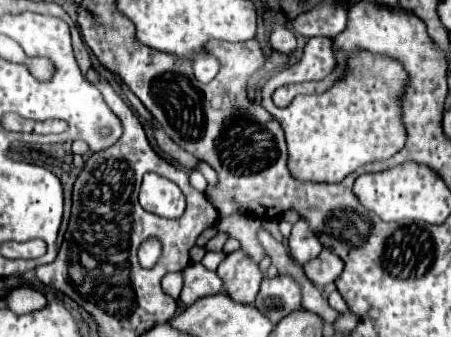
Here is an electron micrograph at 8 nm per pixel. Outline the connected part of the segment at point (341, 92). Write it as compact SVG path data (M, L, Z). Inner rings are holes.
M311 37L303 49L301 61L267 81L261 95L263 107L281 123L289 147L289 171L299 181L339 183L355 169L393 157L405 145L405 127L401 123L399 97L407 75L403 67L391 59L375 59L375 55L355 55L349 63L349 75L323 95L295 97L289 107L279 109L271 95L277 87L301 81L319 81L335 67L333 43L327 37ZM371 69L371 75L363 73Z

